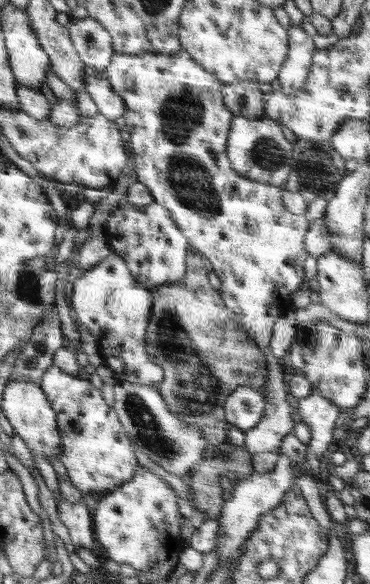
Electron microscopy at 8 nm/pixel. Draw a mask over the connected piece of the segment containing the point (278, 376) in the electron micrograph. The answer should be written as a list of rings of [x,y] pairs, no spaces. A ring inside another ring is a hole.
[[[182,49],[176,53],[113,54],[105,77],[114,92],[123,98],[126,111],[124,135],[130,142],[137,181],[146,185],[156,204],[164,206],[172,220],[186,236],[193,251],[202,253],[210,270],[221,279],[220,297],[237,316],[249,339],[256,342],[266,356],[267,389],[262,419],[245,432],[245,449],[252,455],[263,451],[277,451],[283,437],[295,426],[296,410],[288,402],[288,387],[280,370],[279,359],[270,350],[275,321],[288,310],[294,310],[291,295],[306,284],[304,264],[309,256],[304,247],[309,222],[286,210],[282,204],[283,186],[263,184],[240,175],[227,158],[227,140],[231,121],[230,110],[224,106],[224,83],[204,70],[192,56]]]

